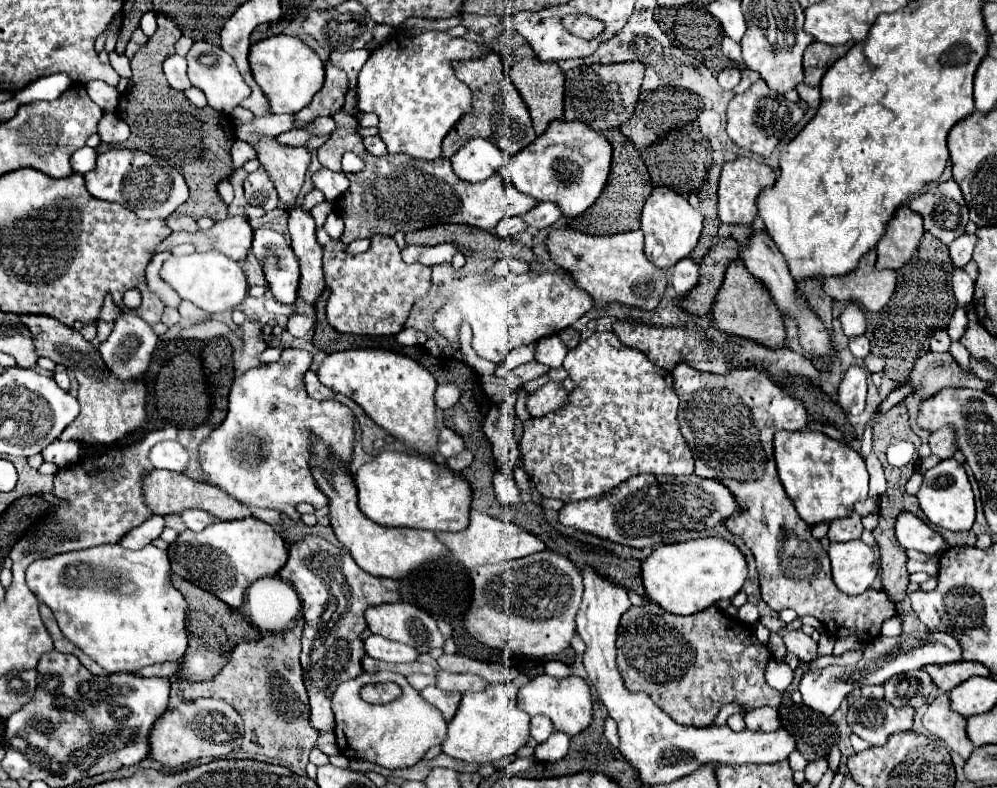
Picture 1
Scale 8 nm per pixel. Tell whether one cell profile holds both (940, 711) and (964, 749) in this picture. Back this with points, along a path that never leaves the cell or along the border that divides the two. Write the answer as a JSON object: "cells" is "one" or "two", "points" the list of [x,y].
{"cells":"one","points":[[947,732]]}

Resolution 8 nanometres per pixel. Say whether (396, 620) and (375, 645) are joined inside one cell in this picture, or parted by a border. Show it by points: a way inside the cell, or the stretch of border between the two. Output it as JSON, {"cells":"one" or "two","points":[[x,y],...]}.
{"cells":"two","points":[[368,633],[384,636],[388,640],[395,640],[402,644],[408,644],[408,646],[415,648],[421,657]]}

